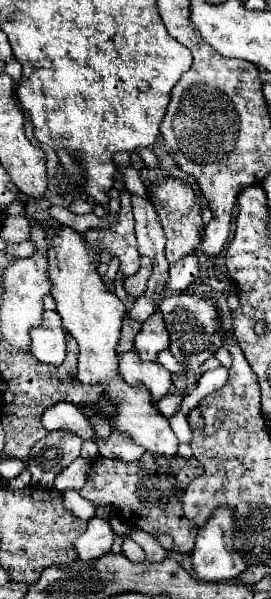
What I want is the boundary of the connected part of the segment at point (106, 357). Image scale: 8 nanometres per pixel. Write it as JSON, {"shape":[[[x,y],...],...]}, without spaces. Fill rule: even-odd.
{"shape":[[[62,227],[52,247],[48,249],[48,265],[52,279],[52,297],[56,299],[56,311],[64,321],[64,329],[78,341],[80,357],[78,357],[78,381],[82,385],[100,385],[104,395],[108,395],[108,403],[114,407],[114,431],[122,431],[134,439],[134,443],[142,445],[146,451],[160,457],[176,457],[178,453],[178,437],[174,435],[170,421],[156,409],[150,393],[144,387],[128,385],[118,371],[118,353],[116,345],[120,341],[120,327],[124,319],[124,303],[108,293],[102,277],[96,271],[100,249],[92,249],[84,243],[84,239],[68,227]]]}

